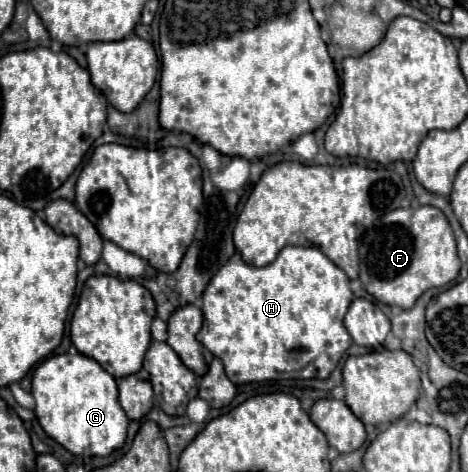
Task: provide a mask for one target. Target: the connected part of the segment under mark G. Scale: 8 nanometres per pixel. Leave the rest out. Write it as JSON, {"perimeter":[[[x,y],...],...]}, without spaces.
{"perimeter":[[[62,353],[44,359],[32,373],[32,397],[36,401],[34,413],[46,431],[48,437],[56,439],[62,447],[66,447],[74,455],[110,455],[114,449],[122,447],[128,431],[128,417],[124,409],[118,405],[118,387],[116,379],[106,373],[98,361],[86,357],[82,353]]]}

